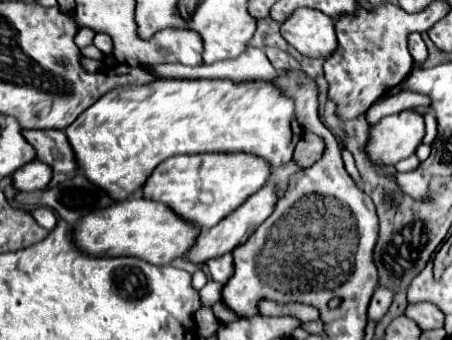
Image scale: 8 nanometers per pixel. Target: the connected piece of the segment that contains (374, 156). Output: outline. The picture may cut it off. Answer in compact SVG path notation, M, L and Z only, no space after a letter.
M401 111L395 115L387 115L381 121L377 121L375 125L369 125L365 153L375 167L393 167L397 161L401 161L417 151L417 147L423 139L423 133L425 133L425 125L423 125L423 117L419 113Z

